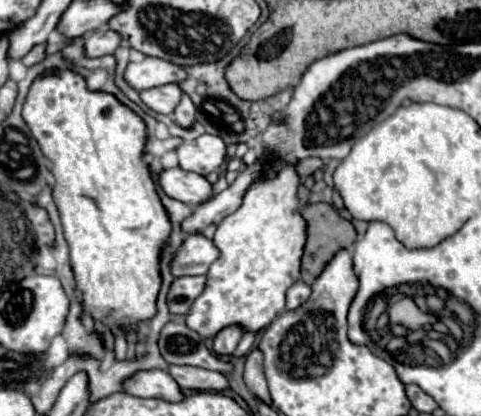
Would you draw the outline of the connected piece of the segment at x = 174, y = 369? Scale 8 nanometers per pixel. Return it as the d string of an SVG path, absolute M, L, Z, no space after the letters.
M170 366L168 374L176 380L182 390L214 390L222 392L228 388L228 380L220 372L194 368L194 366Z

